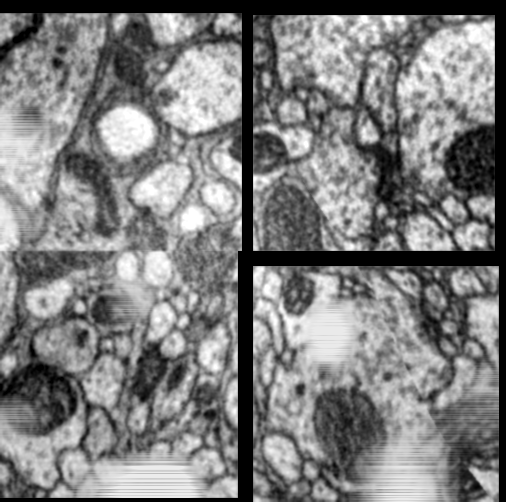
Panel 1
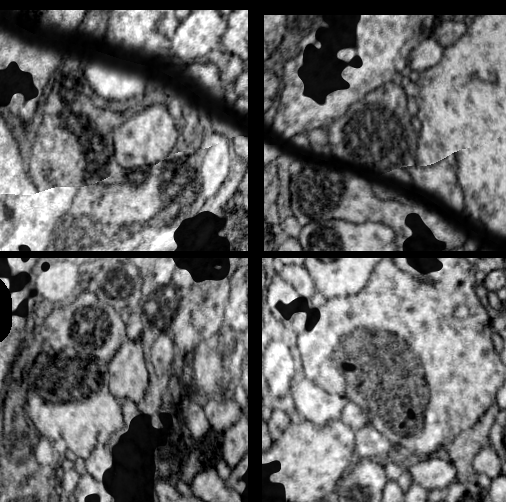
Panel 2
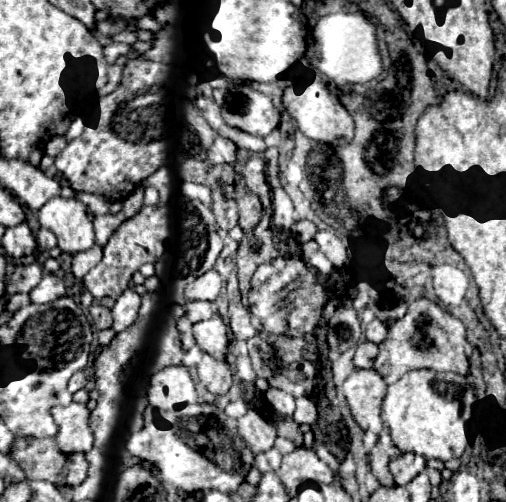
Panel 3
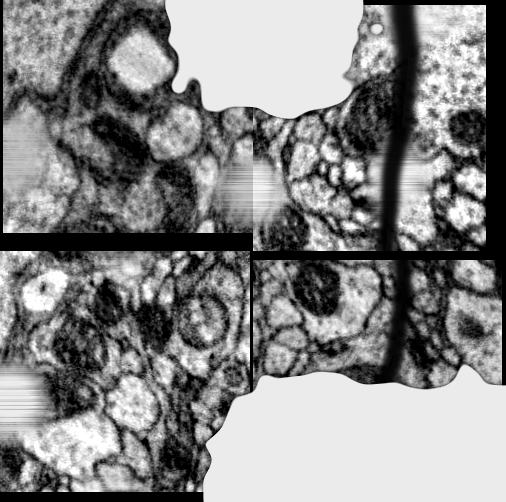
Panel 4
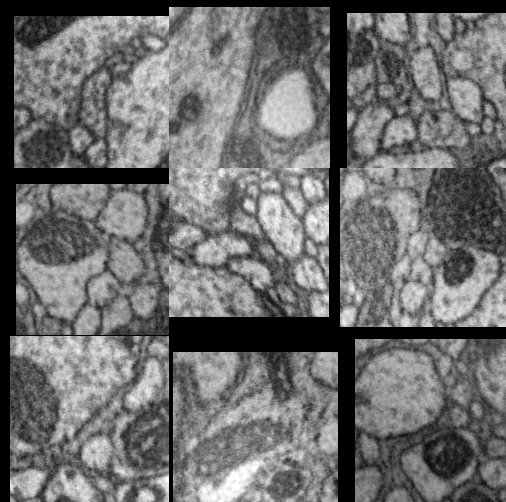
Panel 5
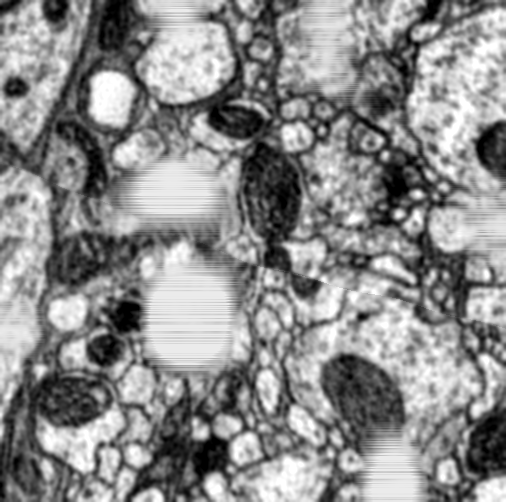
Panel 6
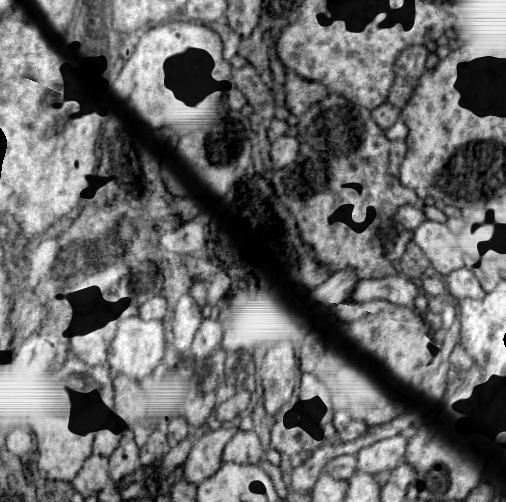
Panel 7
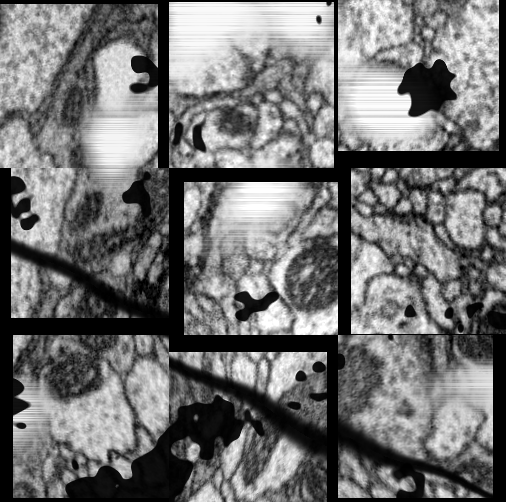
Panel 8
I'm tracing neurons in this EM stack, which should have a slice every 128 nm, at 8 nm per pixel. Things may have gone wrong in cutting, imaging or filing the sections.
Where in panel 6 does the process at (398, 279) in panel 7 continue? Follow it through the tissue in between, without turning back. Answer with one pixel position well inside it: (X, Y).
(387, 263)

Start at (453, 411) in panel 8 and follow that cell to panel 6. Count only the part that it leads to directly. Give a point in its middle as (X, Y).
(496, 378)

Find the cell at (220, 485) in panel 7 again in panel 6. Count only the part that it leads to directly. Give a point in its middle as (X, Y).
(296, 482)

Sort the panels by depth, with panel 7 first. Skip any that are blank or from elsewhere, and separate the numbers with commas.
7, 5, 1, 6, 2, 4, 8, 3

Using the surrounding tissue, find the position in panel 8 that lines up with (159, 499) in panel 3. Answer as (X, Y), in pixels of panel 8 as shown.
(309, 481)

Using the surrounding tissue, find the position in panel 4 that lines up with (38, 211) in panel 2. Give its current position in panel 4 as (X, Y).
(33, 212)

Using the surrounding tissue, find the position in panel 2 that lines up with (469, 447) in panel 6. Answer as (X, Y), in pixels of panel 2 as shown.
(502, 430)

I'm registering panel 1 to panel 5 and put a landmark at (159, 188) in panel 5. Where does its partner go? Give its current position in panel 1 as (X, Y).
(143, 350)

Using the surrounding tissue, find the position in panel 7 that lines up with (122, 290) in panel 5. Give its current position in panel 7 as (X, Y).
(127, 442)

